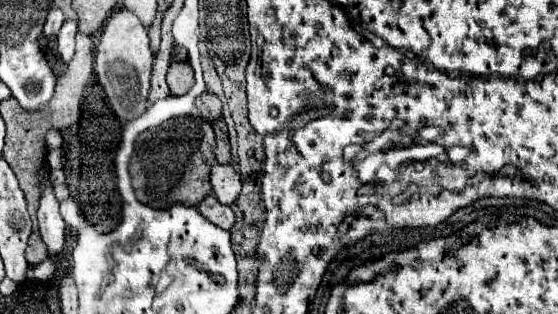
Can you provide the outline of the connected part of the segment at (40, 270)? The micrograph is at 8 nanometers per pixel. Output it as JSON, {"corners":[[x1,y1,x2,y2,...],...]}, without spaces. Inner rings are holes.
{"corners":[[47,258,47,260,39,262,37,266,29,266,25,278,27,280,41,280,41,282,45,282,45,280,51,280,53,274,55,274,55,264]]}

